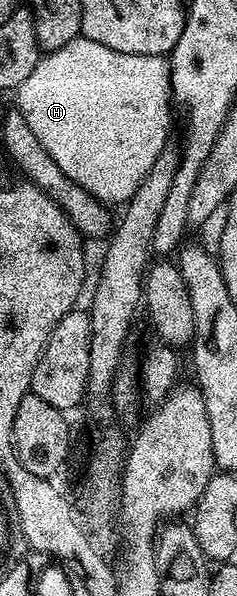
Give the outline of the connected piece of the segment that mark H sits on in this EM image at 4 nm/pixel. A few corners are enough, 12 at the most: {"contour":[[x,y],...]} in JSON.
{"contour":[[80,35],[19,113],[73,183],[128,201],[169,139],[166,56]]}

